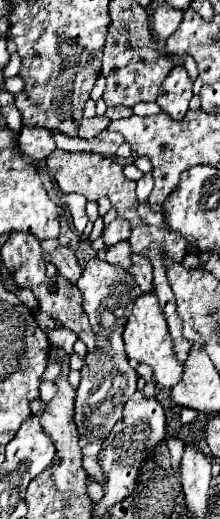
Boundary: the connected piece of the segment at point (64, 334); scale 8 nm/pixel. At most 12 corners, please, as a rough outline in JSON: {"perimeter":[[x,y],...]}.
{"perimeter":[[61,326],[48,333],[50,344],[71,356],[78,337]]}

